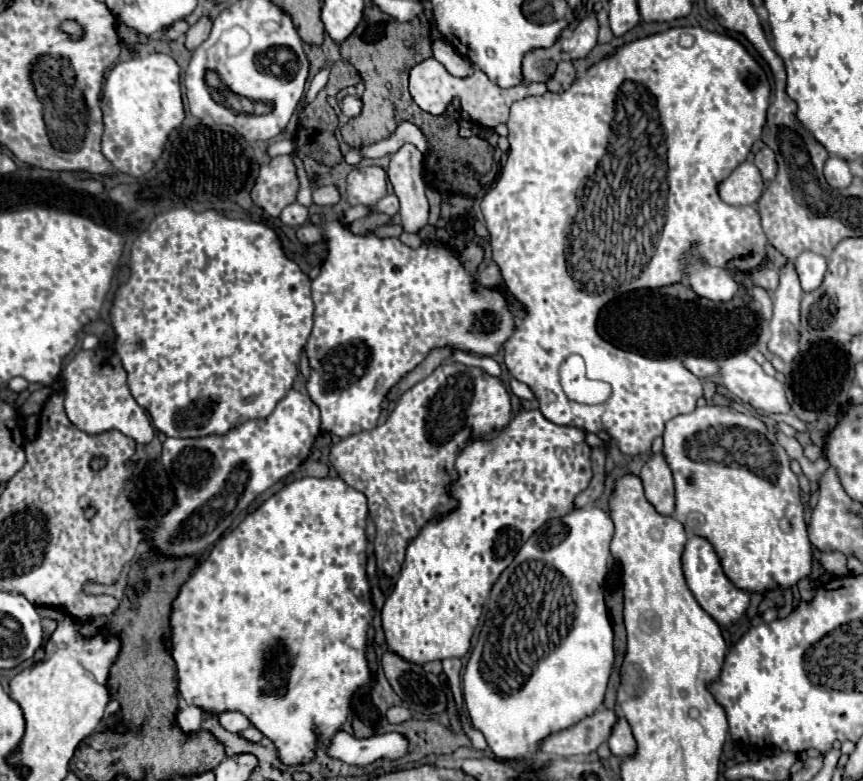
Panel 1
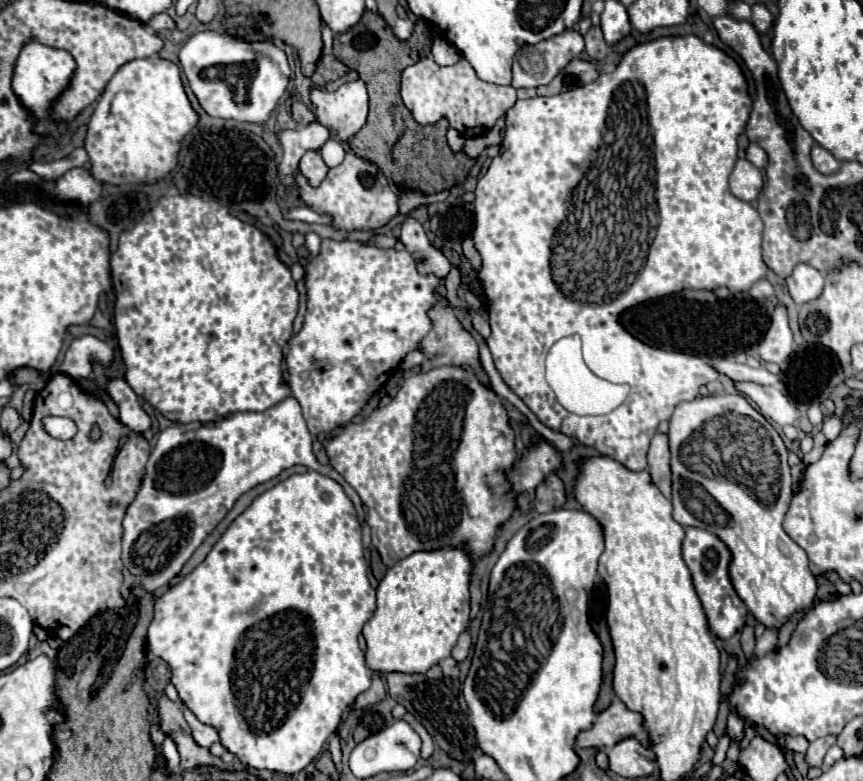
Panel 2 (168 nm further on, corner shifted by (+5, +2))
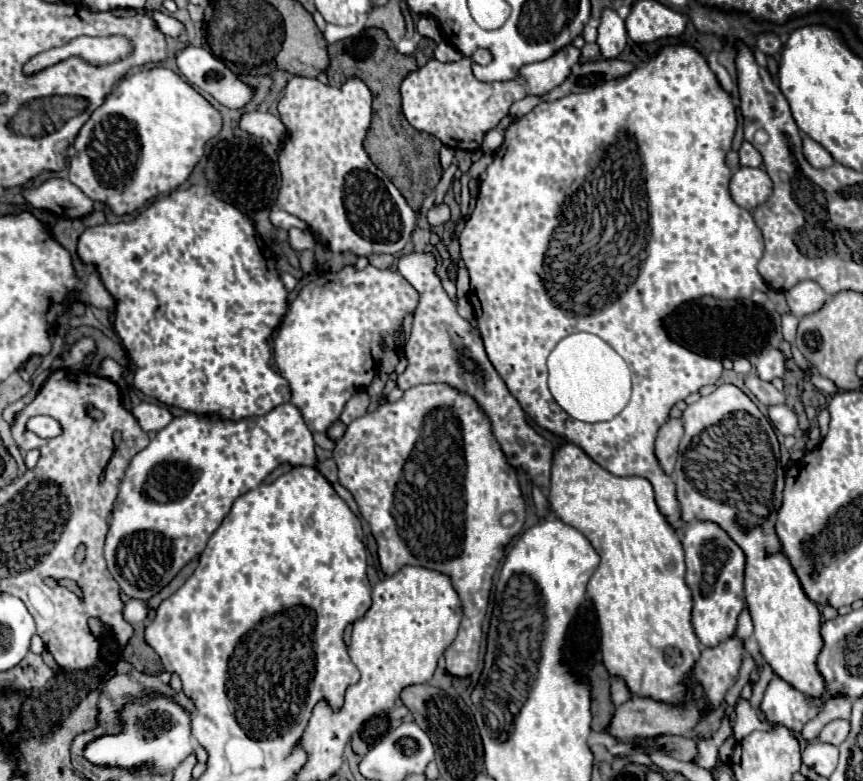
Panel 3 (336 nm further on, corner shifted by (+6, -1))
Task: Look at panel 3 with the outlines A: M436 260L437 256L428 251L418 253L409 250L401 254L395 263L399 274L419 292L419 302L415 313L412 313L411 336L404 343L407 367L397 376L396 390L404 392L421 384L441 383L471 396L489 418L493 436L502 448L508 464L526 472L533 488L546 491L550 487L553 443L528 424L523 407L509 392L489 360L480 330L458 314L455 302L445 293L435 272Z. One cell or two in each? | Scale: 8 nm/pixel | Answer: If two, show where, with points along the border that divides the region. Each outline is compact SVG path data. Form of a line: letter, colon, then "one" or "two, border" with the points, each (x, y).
A: one

